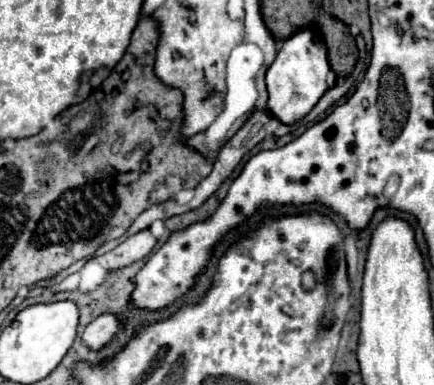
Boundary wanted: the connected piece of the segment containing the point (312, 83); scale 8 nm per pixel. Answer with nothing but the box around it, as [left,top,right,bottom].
[265,28,329,124]

